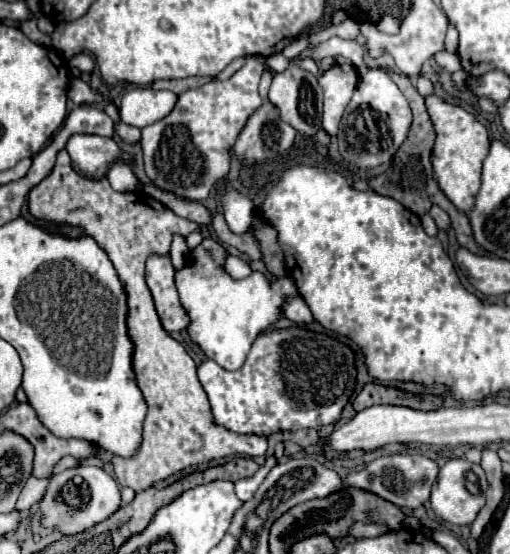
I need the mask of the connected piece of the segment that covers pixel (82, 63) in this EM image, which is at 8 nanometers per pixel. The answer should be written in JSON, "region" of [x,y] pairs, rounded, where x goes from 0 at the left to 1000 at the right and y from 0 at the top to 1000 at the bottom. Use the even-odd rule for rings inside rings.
{"region":[[[151,97],[151,101],[143,101],[135,108],[135,116],[147,119],[147,123],[155,123],[159,130],[178,130],[182,126],[182,108],[178,108],[175,97]]]}

